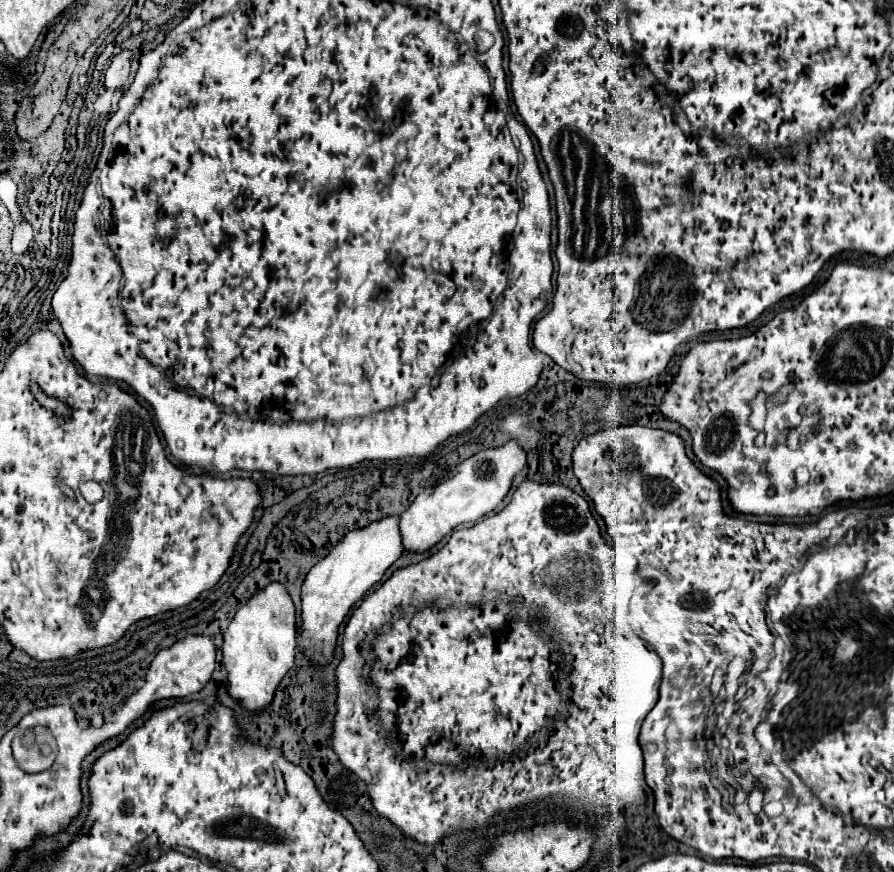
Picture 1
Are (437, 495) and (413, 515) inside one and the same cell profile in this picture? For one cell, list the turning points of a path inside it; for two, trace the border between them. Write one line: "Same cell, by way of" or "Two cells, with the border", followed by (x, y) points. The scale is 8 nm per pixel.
Same cell, by way of (426, 505)

